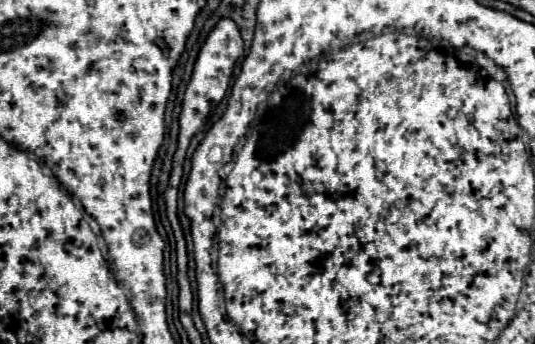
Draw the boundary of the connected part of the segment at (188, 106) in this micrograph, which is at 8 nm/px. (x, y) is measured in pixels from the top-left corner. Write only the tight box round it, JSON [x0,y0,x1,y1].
[165,17,243,327]

